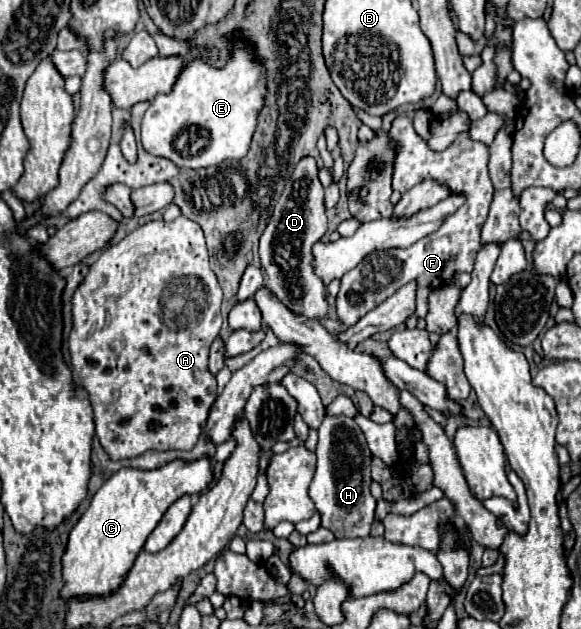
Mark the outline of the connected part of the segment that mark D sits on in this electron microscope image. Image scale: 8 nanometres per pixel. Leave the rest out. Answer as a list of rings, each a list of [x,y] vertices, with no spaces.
[[[302,157],[294,167],[294,173],[286,179],[284,191],[274,205],[272,217],[260,237],[260,261],[266,273],[266,287],[294,313],[308,319],[326,317],[326,287],[320,277],[314,275],[310,261],[310,249],[326,231],[324,189],[318,179],[318,165],[314,157]]]

